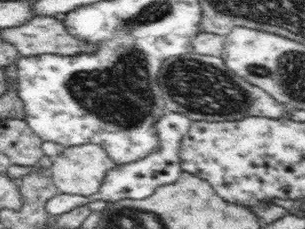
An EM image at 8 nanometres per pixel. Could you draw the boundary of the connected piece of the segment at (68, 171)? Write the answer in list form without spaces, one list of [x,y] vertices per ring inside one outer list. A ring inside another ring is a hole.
[[[84,144],[65,148],[52,157],[53,185],[58,193],[89,198],[101,189],[101,183],[109,171],[118,169],[108,151],[96,144]]]

